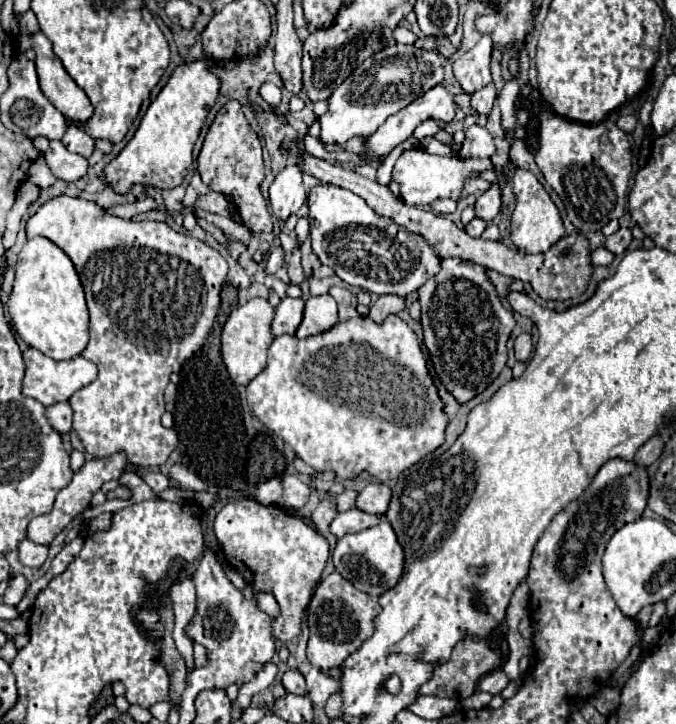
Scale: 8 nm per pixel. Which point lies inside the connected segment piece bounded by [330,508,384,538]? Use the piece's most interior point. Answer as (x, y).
(354, 520)

